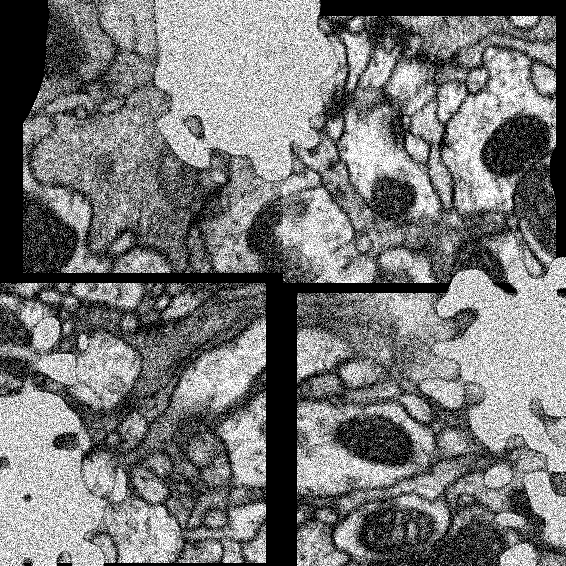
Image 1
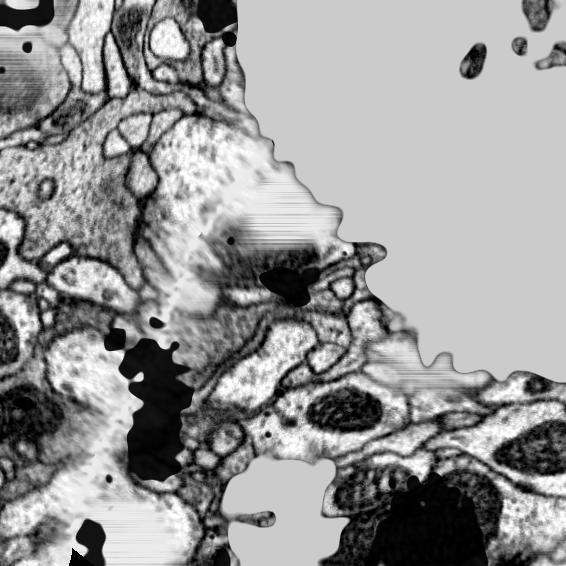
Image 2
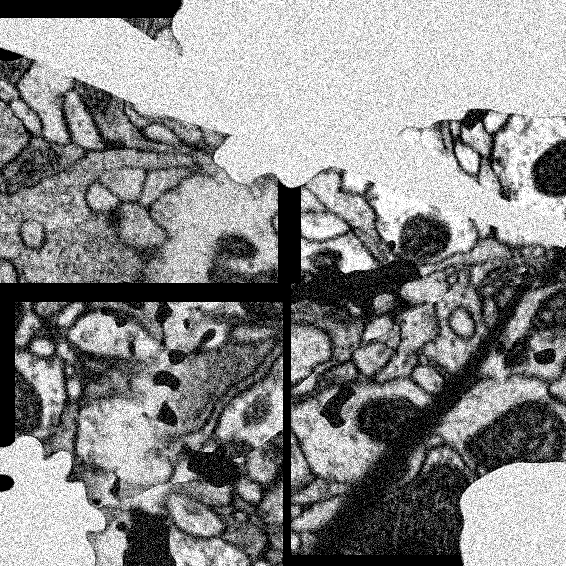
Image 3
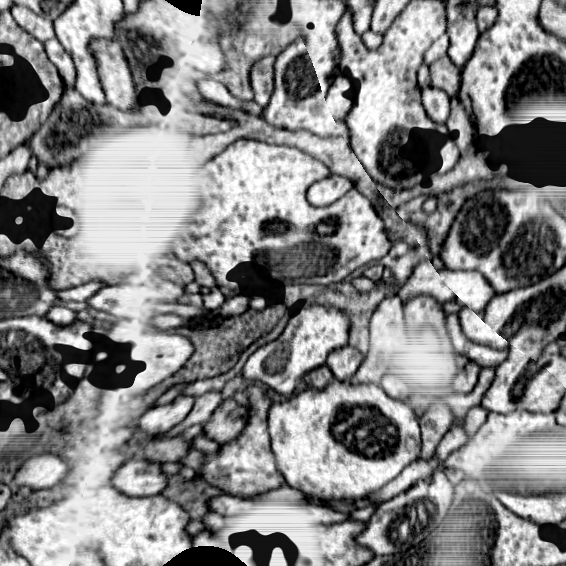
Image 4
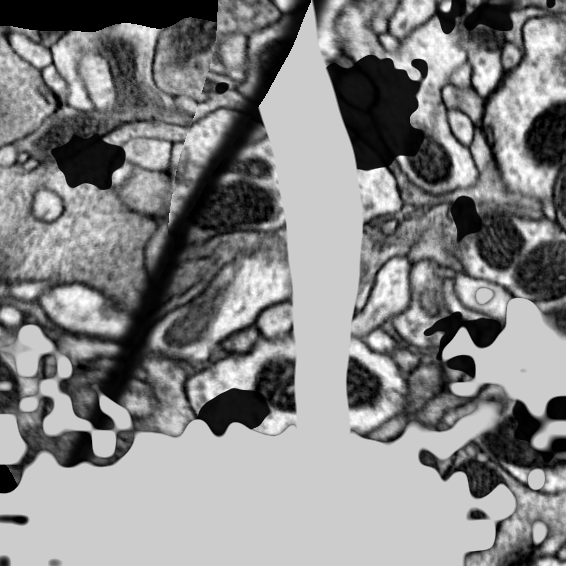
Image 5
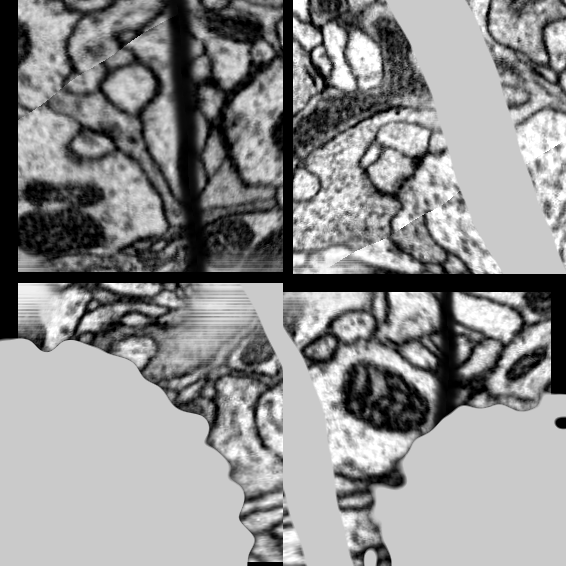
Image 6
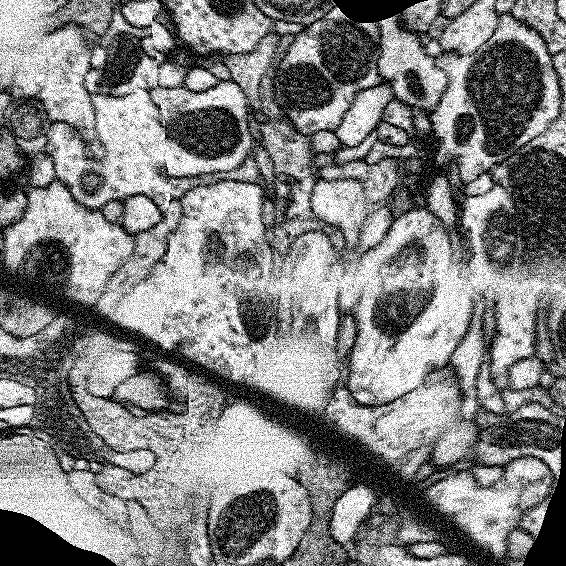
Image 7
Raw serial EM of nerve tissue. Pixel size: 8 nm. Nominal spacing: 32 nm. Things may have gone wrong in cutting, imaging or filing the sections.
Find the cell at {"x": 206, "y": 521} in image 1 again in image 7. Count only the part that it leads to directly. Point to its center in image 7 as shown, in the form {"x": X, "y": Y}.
{"x": 453, "y": 448}

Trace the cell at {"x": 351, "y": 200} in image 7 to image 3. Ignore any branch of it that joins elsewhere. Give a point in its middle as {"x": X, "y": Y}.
{"x": 419, "y": 327}

